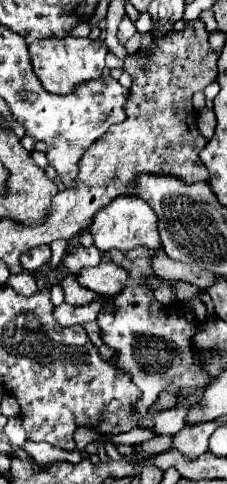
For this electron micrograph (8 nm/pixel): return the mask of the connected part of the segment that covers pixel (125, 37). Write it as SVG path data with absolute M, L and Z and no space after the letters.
M123 17L121 25L119 25L119 33L117 33L119 43L125 47L125 43L127 43L133 35L135 35L135 25L133 25L133 21L131 21L129 17Z

